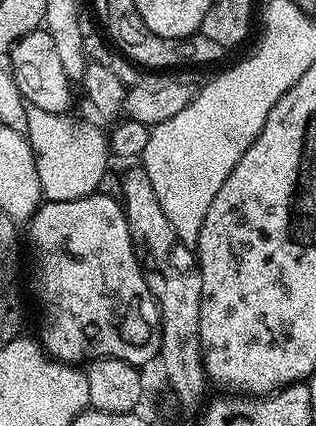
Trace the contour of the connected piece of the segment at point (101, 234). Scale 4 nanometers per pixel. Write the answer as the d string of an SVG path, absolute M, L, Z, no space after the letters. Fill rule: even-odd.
M102 193L67 202L43 201L28 221L30 246L38 265L38 294L42 297L40 345L59 362L86 364L96 358L119 358L142 368L145 362L158 358L162 328L156 321L154 297L142 275L121 201Z

